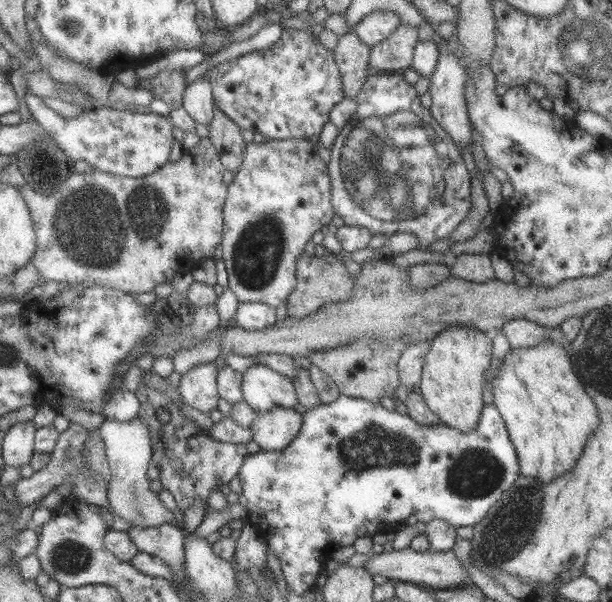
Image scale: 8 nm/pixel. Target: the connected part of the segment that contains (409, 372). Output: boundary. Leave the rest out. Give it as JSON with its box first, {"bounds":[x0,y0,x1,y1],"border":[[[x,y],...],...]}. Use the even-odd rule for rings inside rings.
{"bounds":[398,339,432,390],"border":[[[432,339],[422,340],[418,344],[412,344],[402,352],[401,358],[398,360],[398,378],[400,386],[412,390],[421,382],[423,373],[423,361],[426,353],[432,347]]]}

